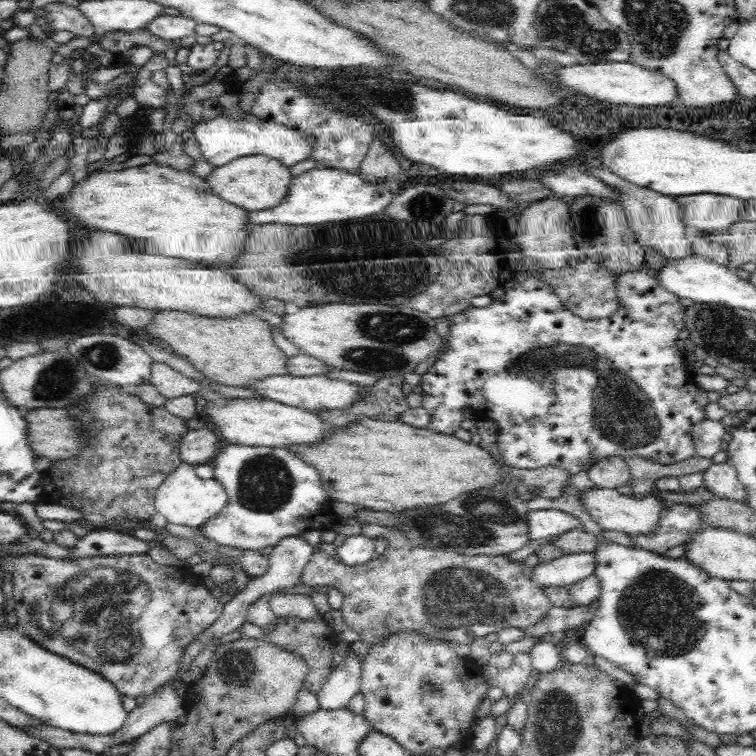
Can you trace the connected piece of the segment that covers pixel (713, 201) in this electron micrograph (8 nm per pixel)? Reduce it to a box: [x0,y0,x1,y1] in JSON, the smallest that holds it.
[675,194,742,230]

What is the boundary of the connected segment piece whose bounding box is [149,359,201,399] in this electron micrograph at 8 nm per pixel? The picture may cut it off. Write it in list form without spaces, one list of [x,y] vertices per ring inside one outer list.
[[[151,360],[152,374],[149,383],[167,399],[190,396],[200,392],[201,382],[194,377],[181,374],[178,370],[171,368],[168,364]]]

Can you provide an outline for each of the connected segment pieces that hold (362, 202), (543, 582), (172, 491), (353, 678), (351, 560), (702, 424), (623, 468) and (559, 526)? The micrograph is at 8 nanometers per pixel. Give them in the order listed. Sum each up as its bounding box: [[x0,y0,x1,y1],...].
[[247,168,394,226],[532,552,594,587],[153,462,228,529],[316,652,360,711],[334,534,376,566],[691,418,725,458],[586,458,631,489],[525,509,581,540]]

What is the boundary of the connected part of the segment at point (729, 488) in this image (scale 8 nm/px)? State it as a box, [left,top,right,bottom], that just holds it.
[702,462,745,502]

